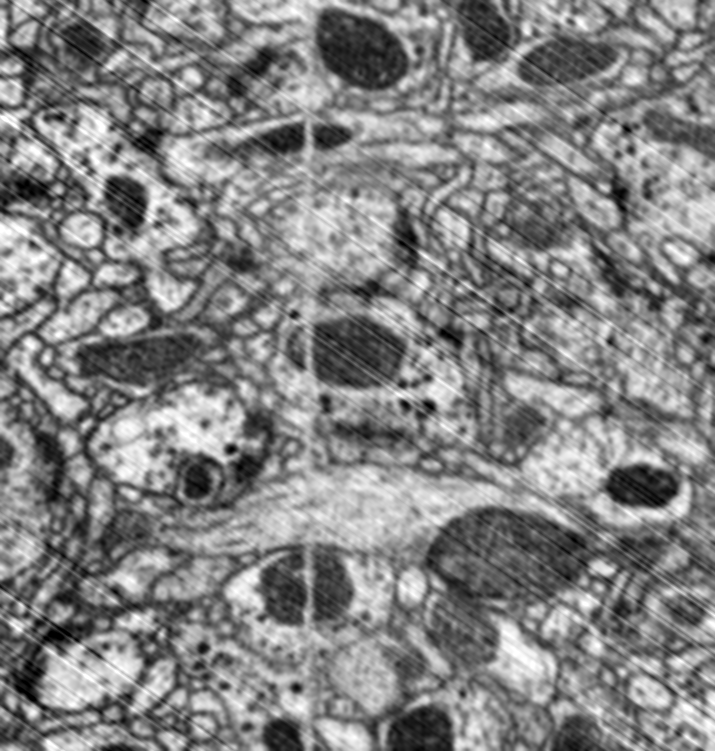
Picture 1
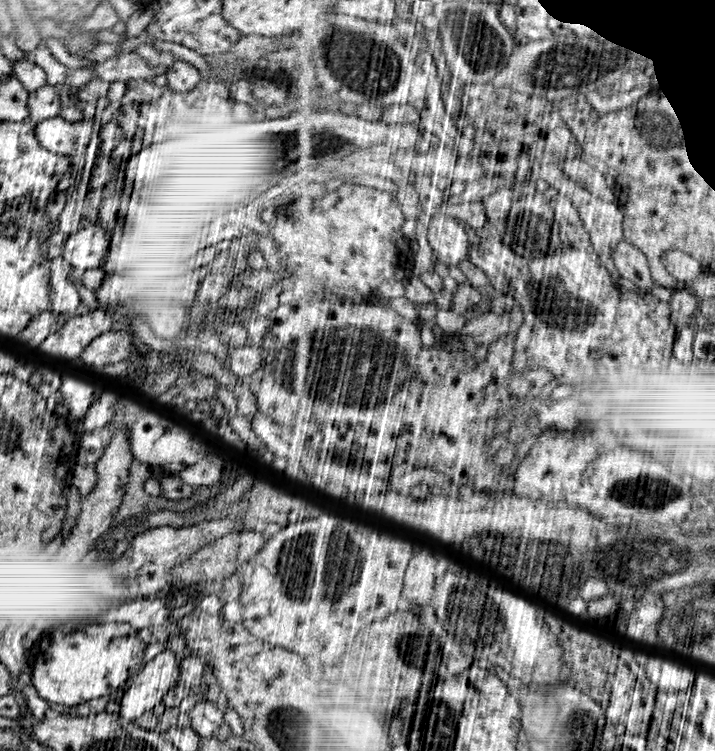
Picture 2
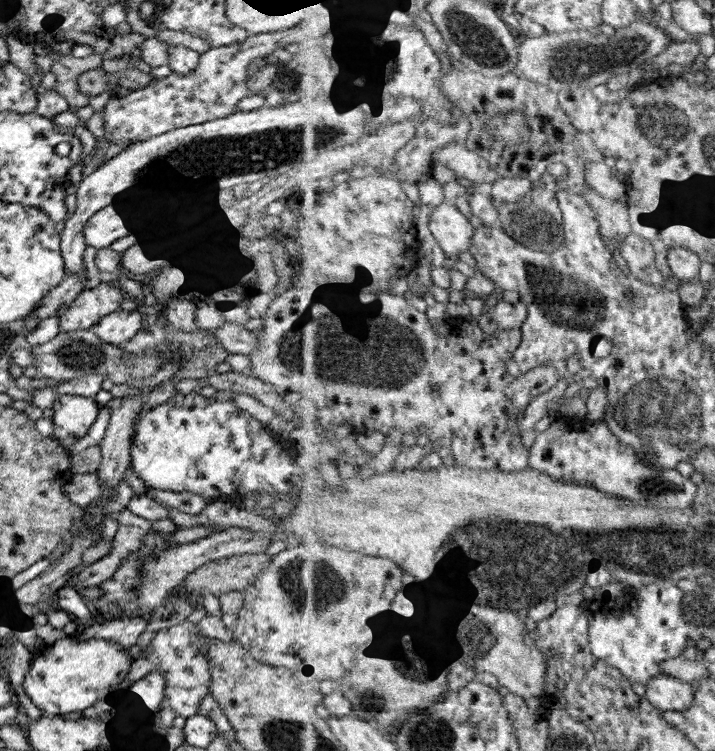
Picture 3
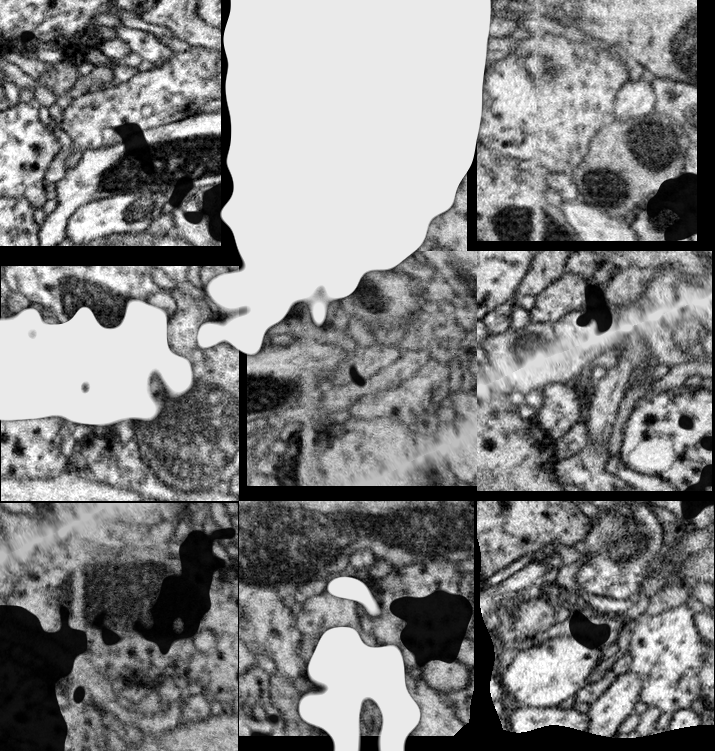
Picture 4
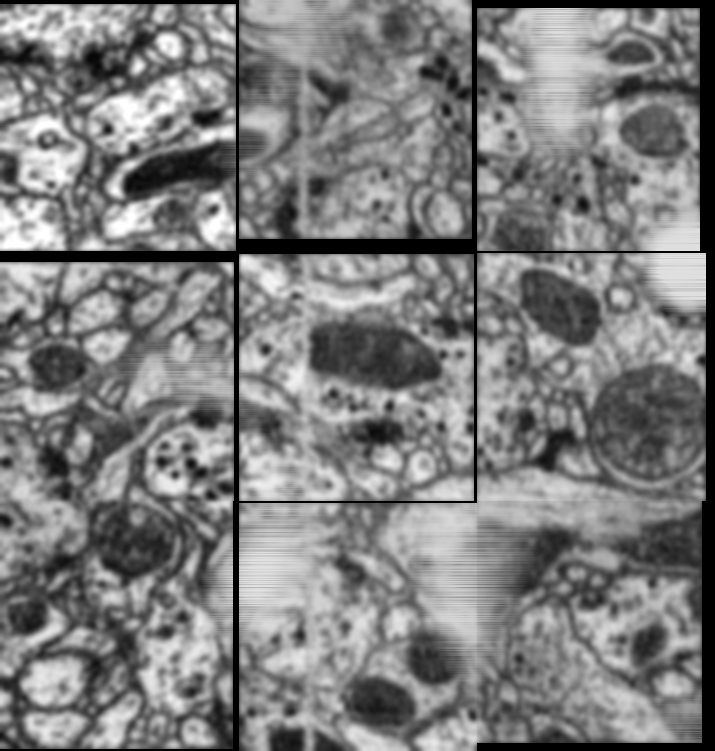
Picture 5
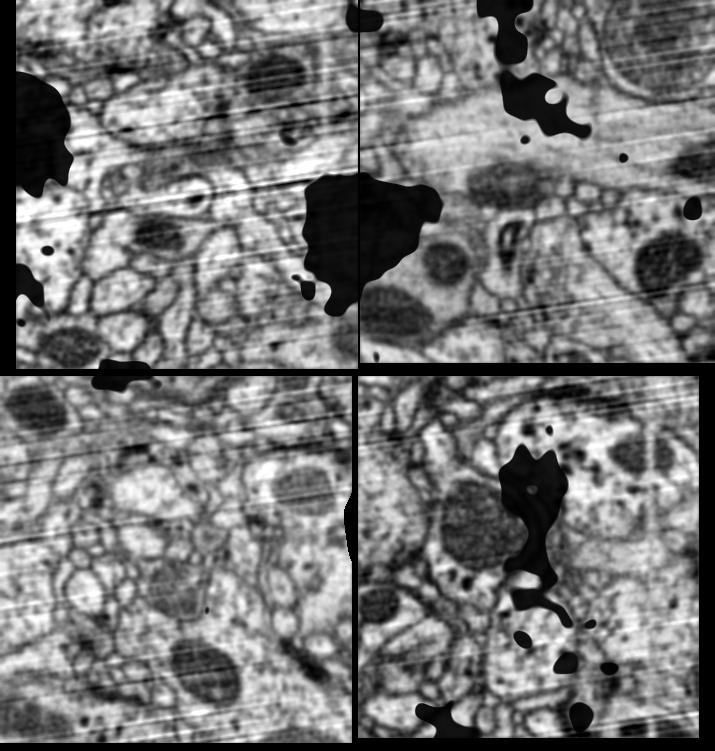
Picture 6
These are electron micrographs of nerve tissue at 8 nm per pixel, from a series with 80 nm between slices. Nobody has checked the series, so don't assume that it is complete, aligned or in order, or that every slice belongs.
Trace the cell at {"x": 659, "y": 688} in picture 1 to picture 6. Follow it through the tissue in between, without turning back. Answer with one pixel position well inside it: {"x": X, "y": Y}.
{"x": 699, "y": 302}

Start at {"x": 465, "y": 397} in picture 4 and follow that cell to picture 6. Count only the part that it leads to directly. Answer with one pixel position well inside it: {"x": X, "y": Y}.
{"x": 144, "y": 542}

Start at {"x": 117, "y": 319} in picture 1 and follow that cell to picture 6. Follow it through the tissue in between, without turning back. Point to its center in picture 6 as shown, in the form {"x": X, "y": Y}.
{"x": 121, "y": 332}

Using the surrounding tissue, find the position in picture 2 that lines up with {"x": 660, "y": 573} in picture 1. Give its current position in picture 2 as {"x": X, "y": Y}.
{"x": 654, "y": 587}

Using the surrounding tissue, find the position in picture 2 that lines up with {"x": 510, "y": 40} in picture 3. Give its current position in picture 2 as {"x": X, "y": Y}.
{"x": 507, "y": 46}

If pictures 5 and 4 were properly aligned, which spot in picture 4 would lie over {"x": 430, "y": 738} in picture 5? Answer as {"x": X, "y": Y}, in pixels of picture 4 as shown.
{"x": 659, "y": 221}

